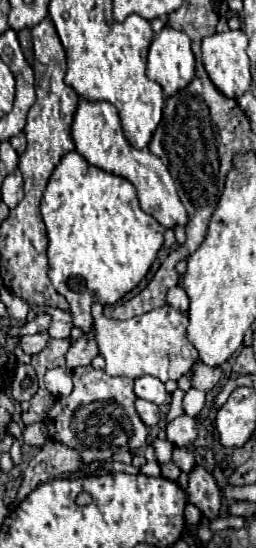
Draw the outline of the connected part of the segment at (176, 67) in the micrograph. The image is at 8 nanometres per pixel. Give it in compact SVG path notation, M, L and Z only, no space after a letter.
M164 27L150 45L146 75L160 83L164 95L170 97L178 89L184 89L194 75L194 53L190 49L190 37L172 27Z

